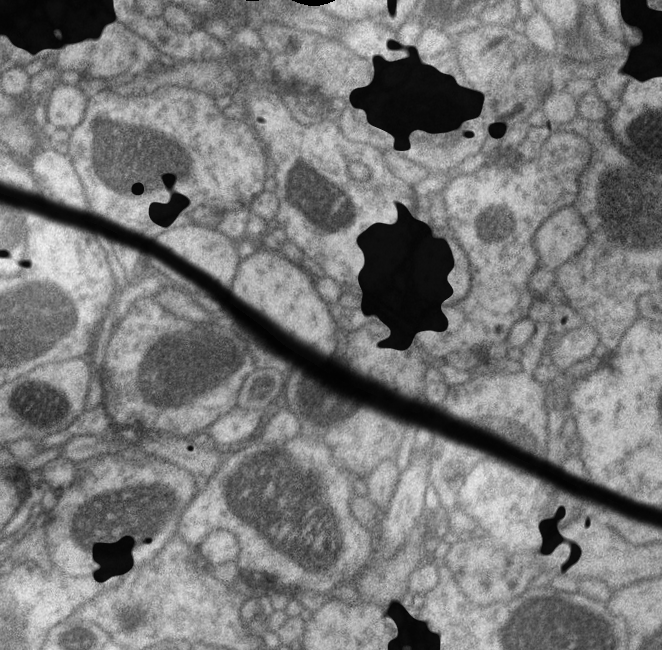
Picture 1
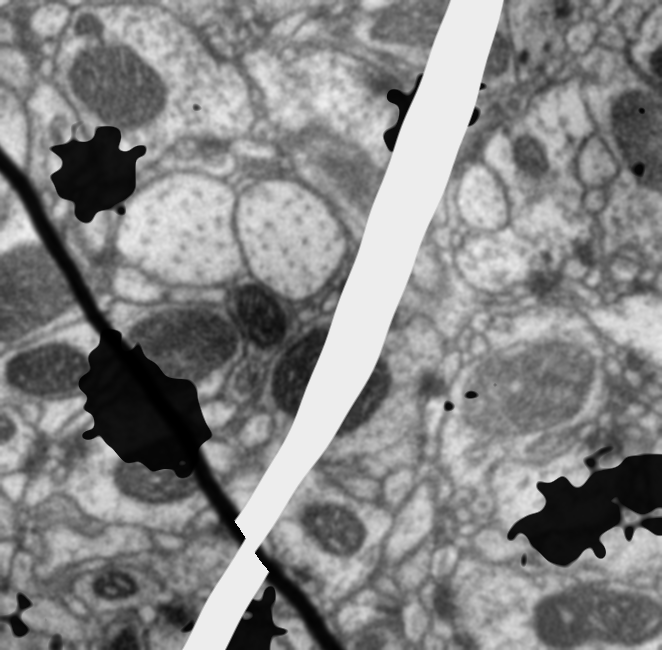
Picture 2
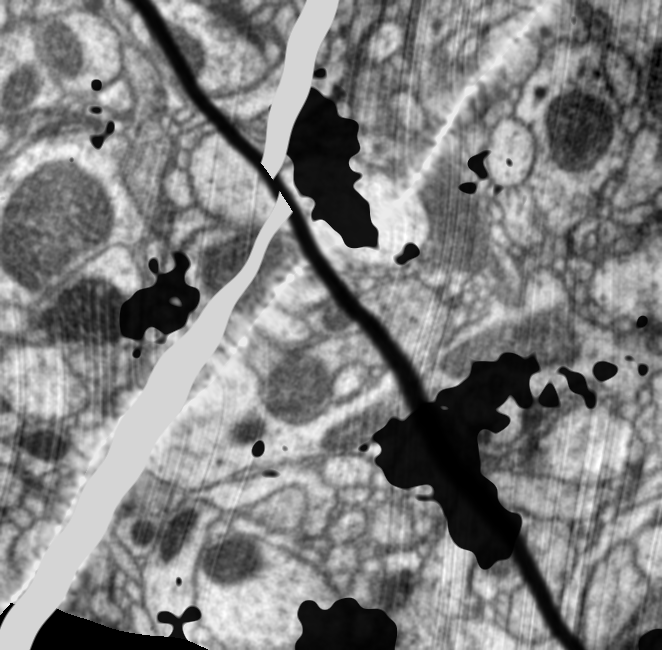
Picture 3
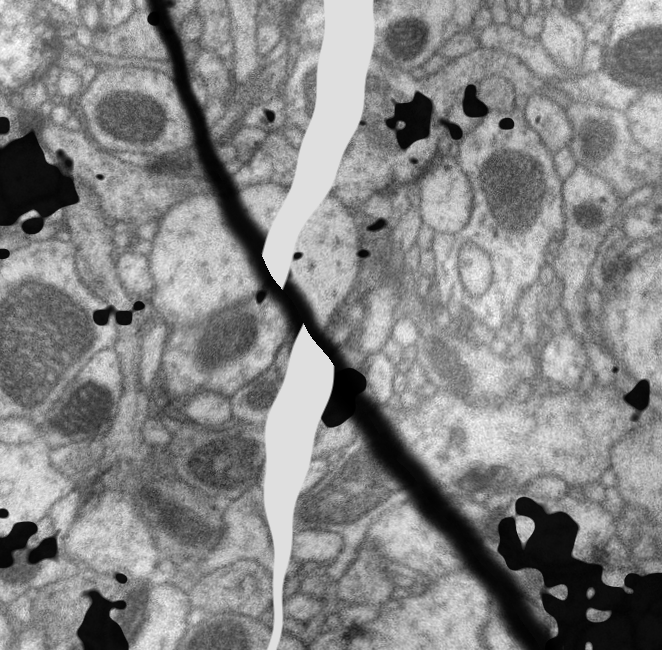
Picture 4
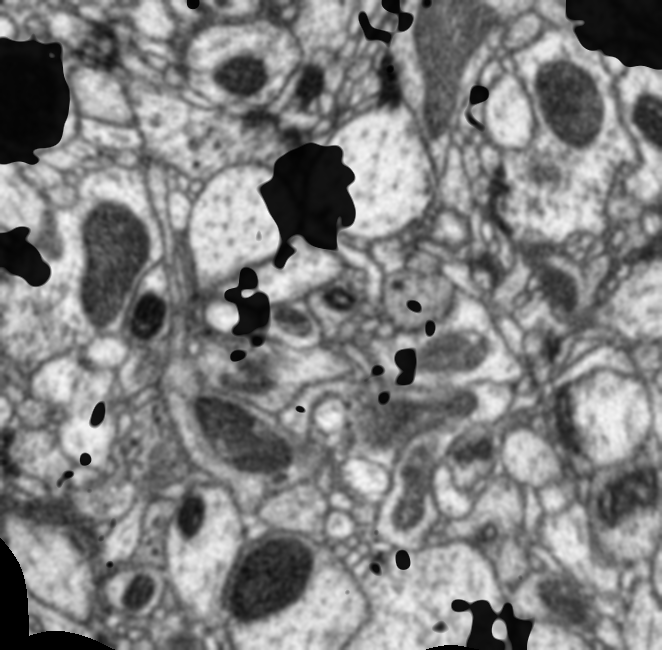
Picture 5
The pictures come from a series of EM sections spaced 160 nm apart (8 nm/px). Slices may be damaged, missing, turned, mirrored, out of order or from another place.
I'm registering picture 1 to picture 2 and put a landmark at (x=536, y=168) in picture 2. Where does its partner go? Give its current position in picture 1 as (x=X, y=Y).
(x=501, y=240)

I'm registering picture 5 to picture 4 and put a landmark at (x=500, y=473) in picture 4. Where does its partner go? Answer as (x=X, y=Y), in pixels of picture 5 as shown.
(x=564, y=351)

